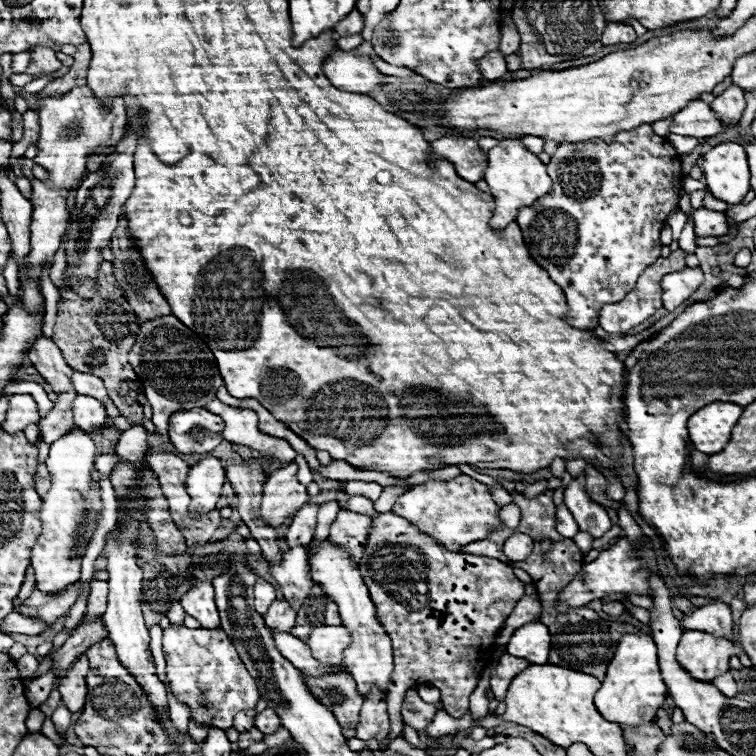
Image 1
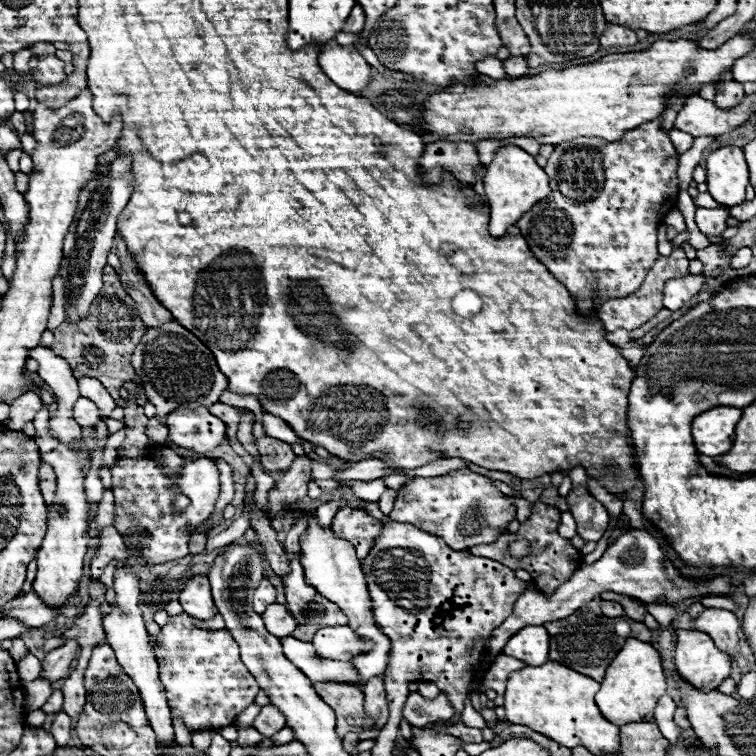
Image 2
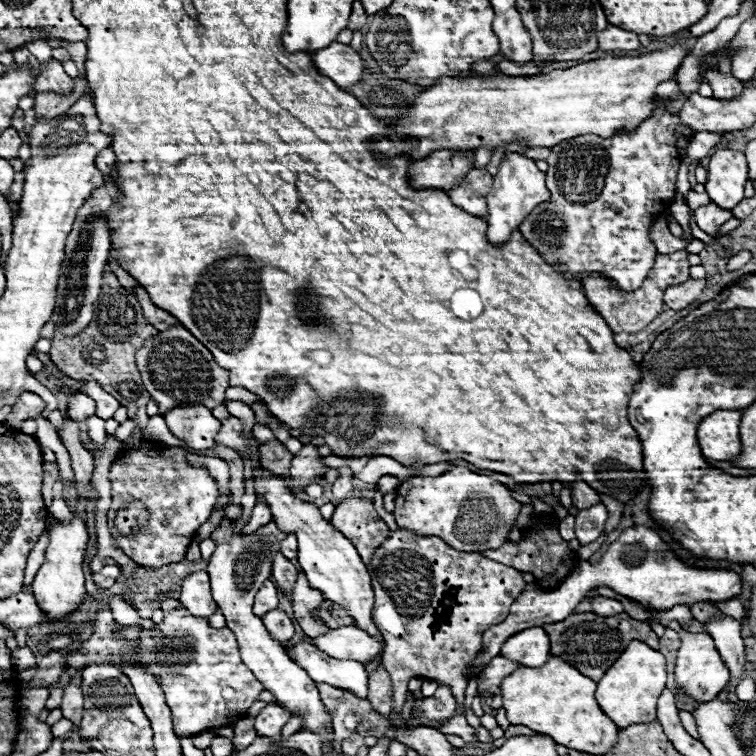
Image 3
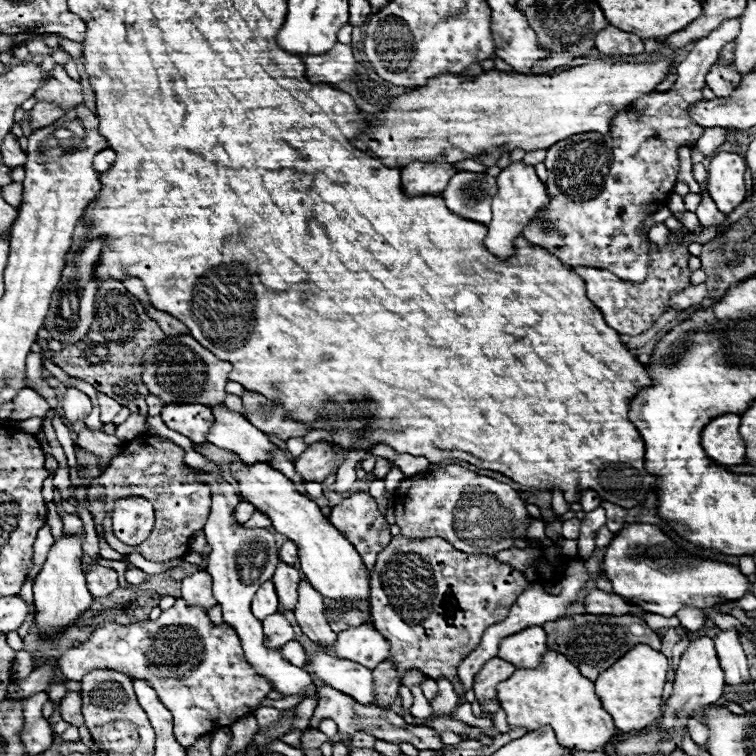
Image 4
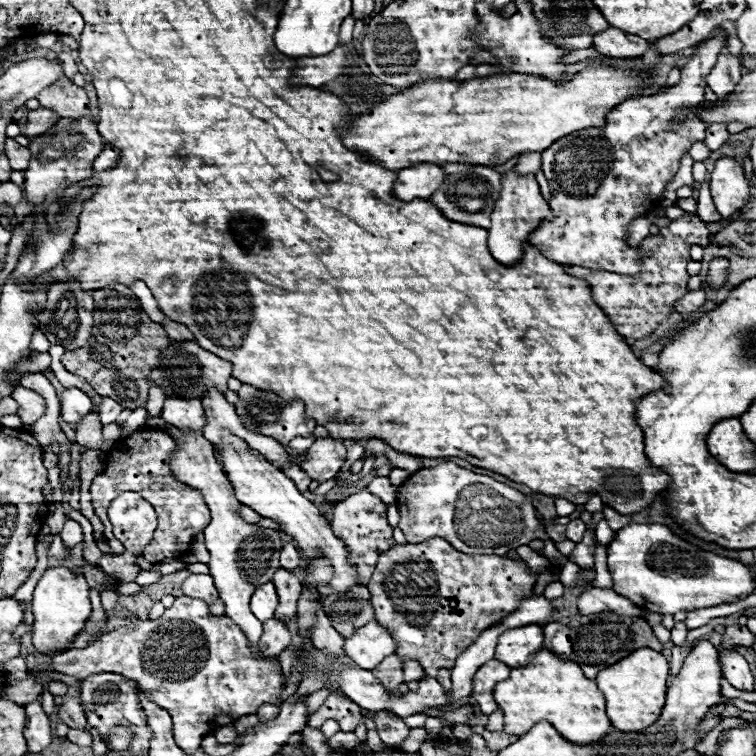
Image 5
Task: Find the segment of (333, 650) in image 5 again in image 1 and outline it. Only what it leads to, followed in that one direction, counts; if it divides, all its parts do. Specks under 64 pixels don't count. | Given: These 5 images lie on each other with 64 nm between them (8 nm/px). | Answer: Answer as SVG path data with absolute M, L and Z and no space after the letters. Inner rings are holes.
M304 546L284 548L282 564L270 566L270 572L278 580L284 598L298 612L304 598L308 598L308 592L312 590L312 580L308 574L308 550Z

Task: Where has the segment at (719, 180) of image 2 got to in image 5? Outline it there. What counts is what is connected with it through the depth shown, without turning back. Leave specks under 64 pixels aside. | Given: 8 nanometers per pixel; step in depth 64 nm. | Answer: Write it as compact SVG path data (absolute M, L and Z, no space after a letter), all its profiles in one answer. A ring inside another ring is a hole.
M720 158L710 174L710 192L722 220L732 220L750 200L750 184L744 178L744 170L734 158Z

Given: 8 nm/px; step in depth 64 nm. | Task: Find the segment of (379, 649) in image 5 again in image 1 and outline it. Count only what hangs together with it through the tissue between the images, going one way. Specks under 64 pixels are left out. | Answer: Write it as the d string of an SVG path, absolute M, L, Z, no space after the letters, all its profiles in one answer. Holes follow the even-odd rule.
M320 626L308 638L312 656L330 664L342 664L344 648L350 644L350 634L344 626Z

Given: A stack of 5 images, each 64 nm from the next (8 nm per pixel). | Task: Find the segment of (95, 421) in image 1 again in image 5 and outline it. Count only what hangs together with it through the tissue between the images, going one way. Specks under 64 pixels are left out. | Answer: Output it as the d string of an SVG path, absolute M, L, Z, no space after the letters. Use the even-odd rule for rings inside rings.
M66 388L60 396L60 416L68 424L78 422L82 416L90 412L90 408L92 408L90 398L78 388Z

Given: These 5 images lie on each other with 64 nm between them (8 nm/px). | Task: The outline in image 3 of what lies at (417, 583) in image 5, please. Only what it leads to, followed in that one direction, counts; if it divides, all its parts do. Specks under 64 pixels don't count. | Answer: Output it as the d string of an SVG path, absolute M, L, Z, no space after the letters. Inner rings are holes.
M402 528L390 532L386 542L374 552L372 562L368 564L368 572L372 576L374 588L372 618L380 634L384 636L386 644L382 652L382 664L390 672L394 684L396 712L392 716L398 718L398 712L402 710L402 704L406 700L406 684L412 676L434 680L438 684L448 684L452 688L456 702L462 706L468 684L464 668L478 656L482 648L484 630L488 630L494 624L500 624L508 616L512 602L526 586L522 574L478 552L458 552L438 536L416 536Z

